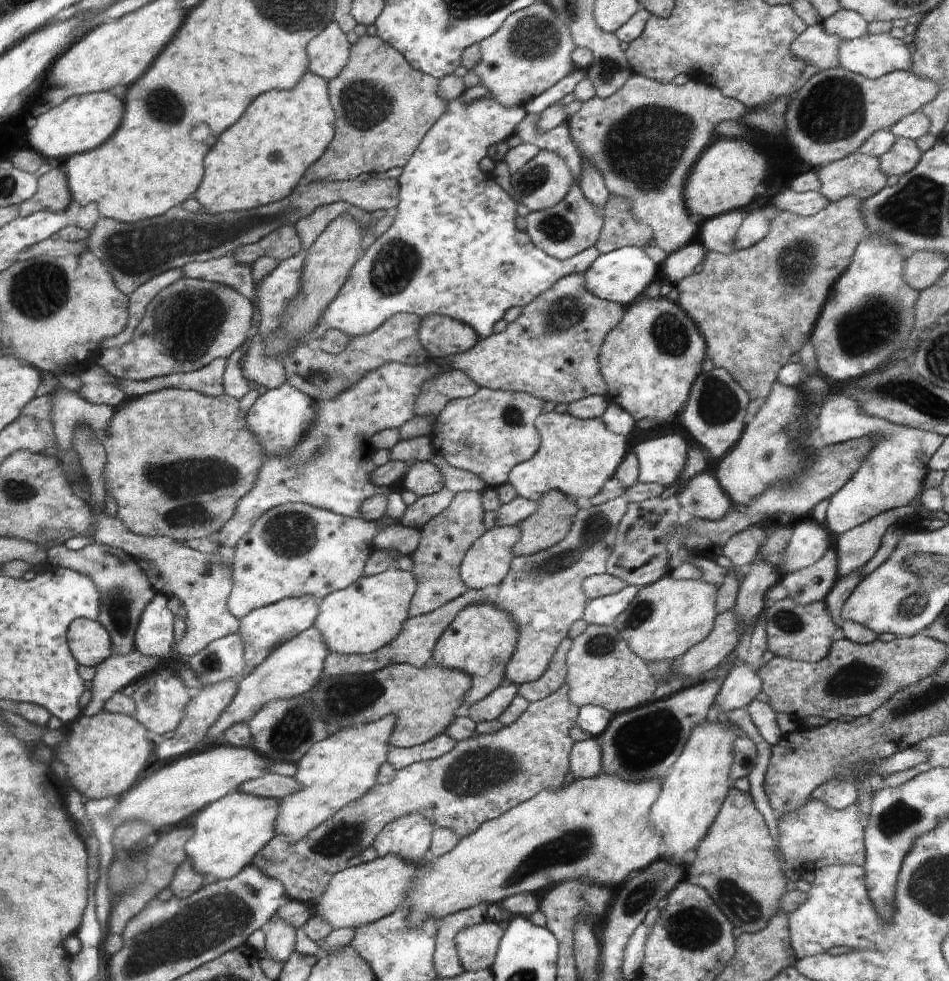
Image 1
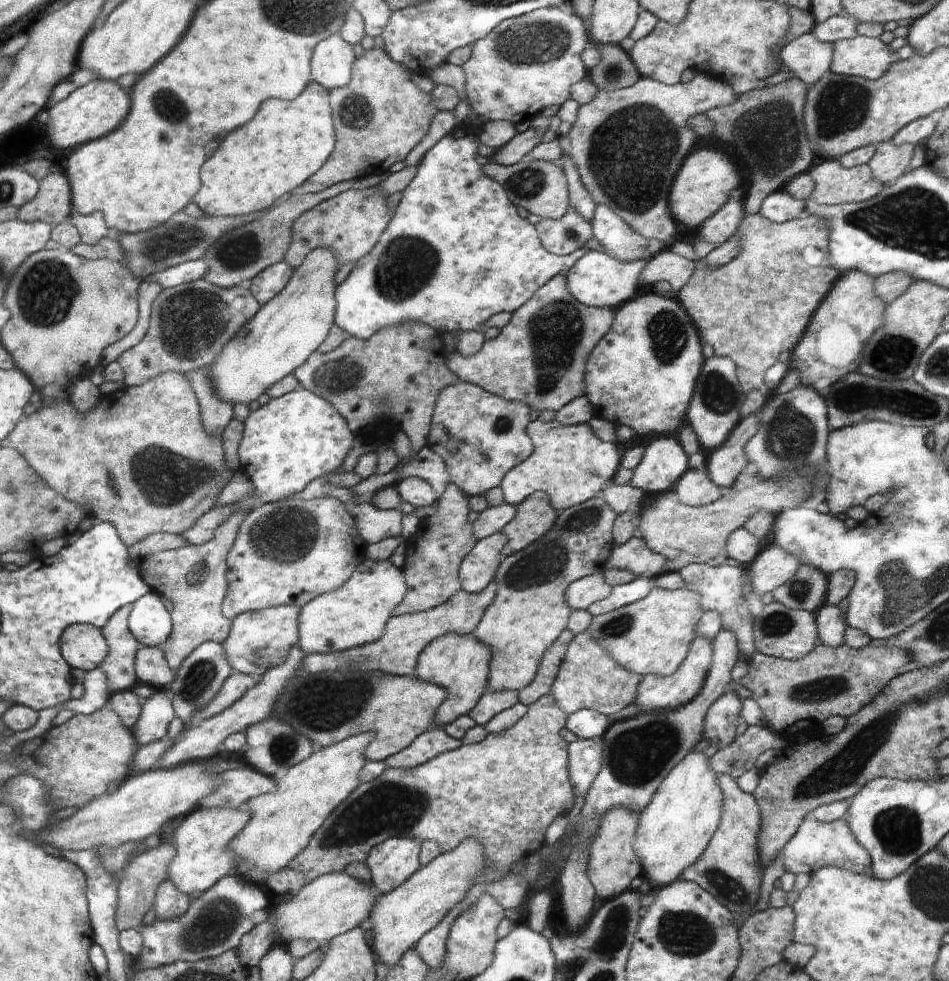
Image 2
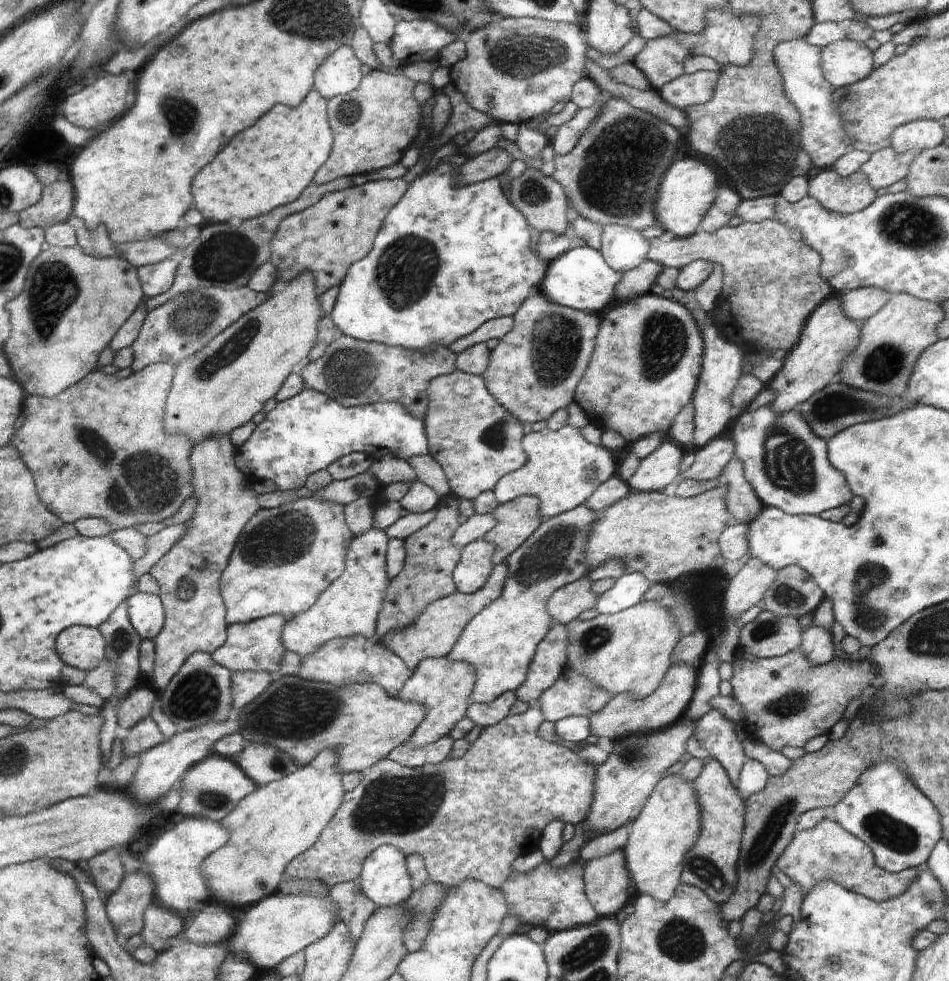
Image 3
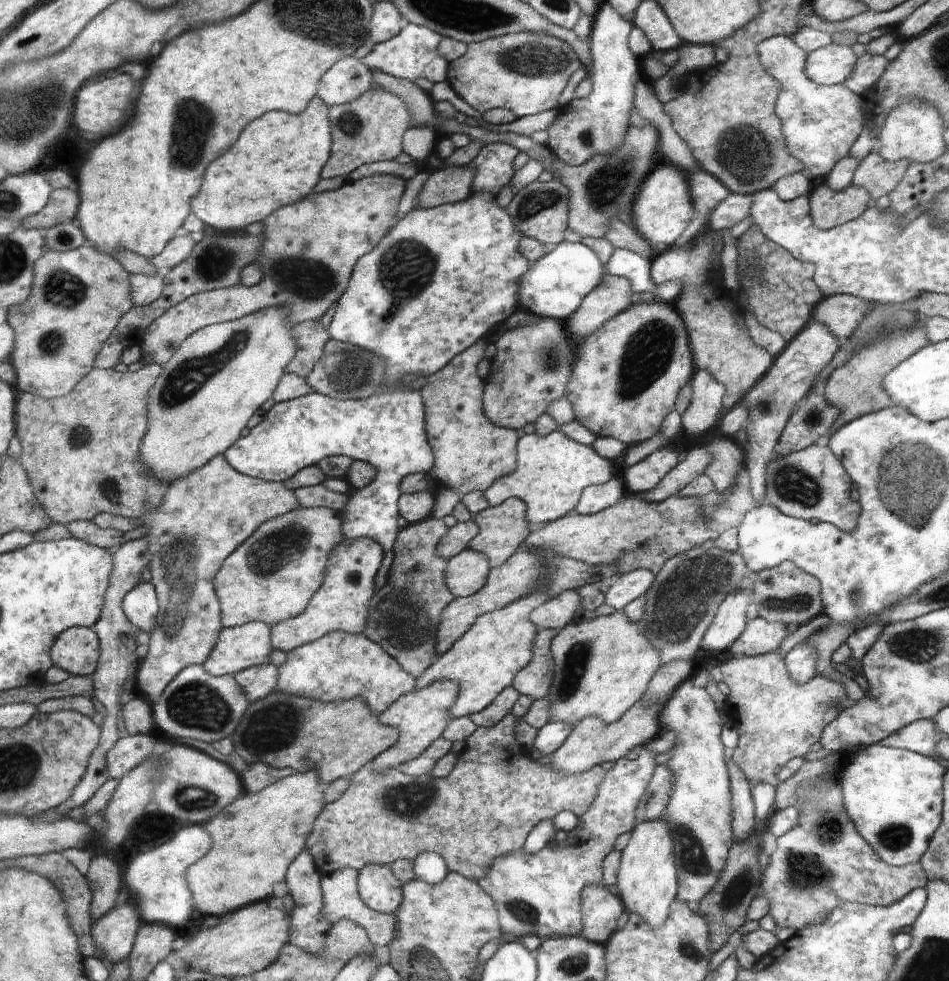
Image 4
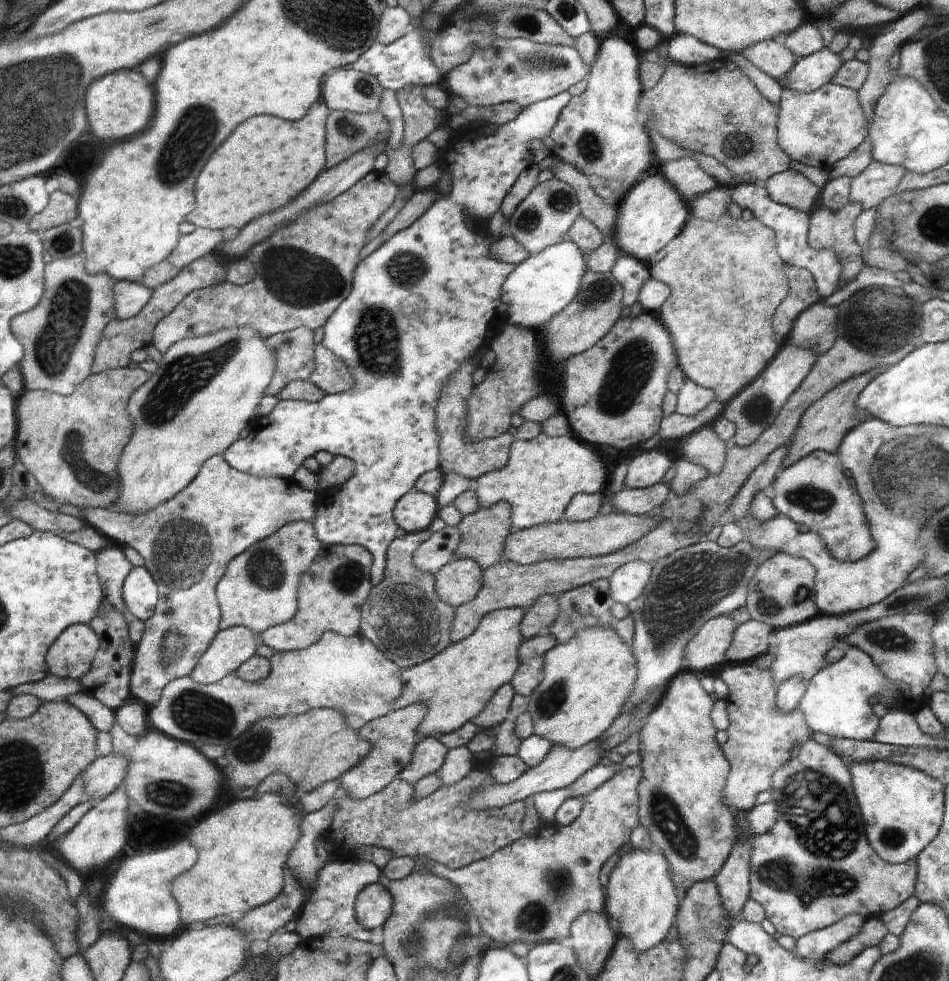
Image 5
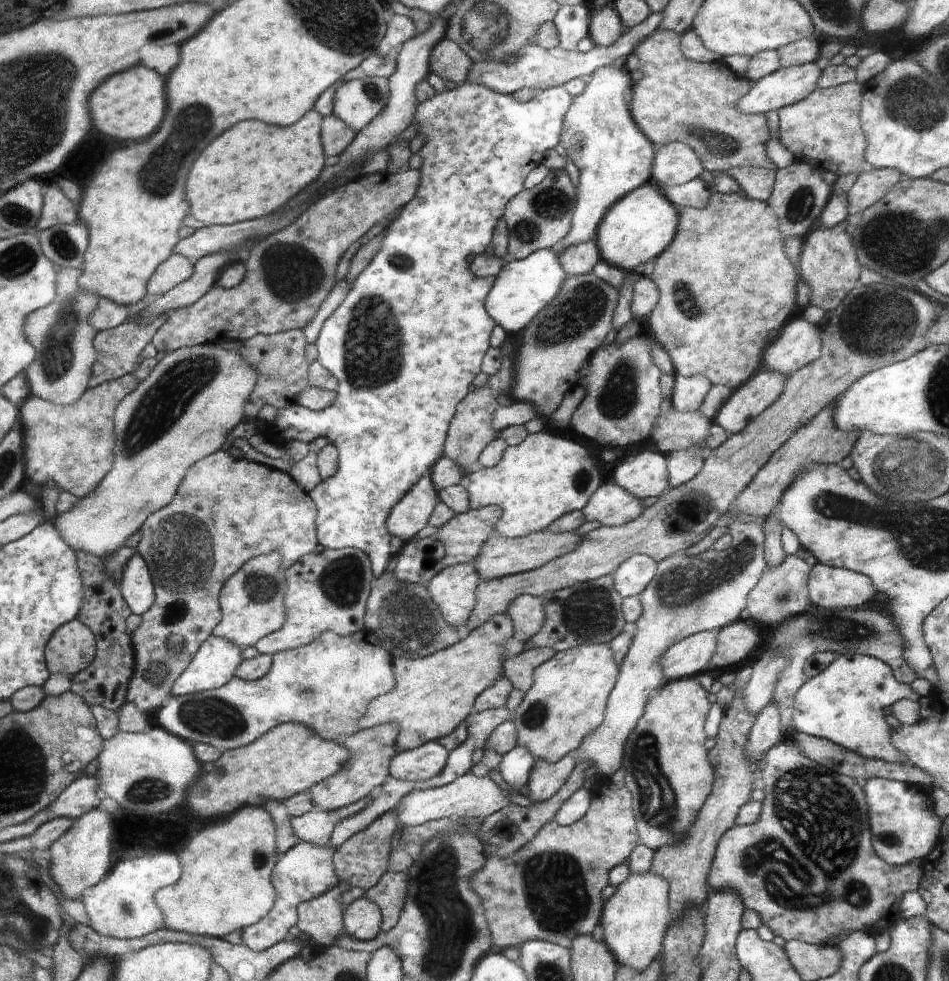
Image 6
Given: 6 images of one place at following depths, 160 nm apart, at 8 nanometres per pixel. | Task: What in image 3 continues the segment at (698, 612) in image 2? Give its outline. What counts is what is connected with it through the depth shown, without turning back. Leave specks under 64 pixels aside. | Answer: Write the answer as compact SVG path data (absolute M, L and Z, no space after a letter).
M641 601L621 613L599 614L594 619L572 620L569 627L568 668L586 676L594 686L608 690L612 696L628 694L630 698L646 698L661 686L672 668L673 651L681 639L681 631L674 626L673 615L659 602Z

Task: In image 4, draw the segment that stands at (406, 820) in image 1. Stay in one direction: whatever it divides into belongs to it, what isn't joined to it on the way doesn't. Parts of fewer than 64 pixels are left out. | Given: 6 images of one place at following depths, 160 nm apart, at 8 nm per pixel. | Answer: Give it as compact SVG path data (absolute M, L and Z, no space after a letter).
M366 865L360 869L357 891L366 906L384 914L396 912L404 900L401 881L389 865Z

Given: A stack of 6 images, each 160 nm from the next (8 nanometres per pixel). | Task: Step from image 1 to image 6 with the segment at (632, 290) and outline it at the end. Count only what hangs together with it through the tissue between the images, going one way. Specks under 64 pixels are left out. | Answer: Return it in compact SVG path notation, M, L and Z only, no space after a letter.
M553 249L538 250L530 257L519 260L508 260L501 273L494 280L494 287L485 301L485 310L490 318L501 326L506 332L520 332L530 325L535 317L554 298L561 293L561 287L568 280L565 268Z

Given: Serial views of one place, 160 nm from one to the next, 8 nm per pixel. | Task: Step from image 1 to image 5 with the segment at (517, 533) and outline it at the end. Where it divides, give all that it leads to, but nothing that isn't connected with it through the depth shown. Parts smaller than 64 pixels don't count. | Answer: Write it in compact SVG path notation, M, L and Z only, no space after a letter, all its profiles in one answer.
M470 558L453 559L434 578L437 594L455 611L466 602L474 601L484 585L480 564Z

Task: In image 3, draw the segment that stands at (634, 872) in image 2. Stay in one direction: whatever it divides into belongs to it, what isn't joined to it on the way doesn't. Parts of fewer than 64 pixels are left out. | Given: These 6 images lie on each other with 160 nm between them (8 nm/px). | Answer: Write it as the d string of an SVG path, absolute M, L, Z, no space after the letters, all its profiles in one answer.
M618 848L608 856L585 863L585 894L602 918L612 918L628 900L630 874L625 852Z

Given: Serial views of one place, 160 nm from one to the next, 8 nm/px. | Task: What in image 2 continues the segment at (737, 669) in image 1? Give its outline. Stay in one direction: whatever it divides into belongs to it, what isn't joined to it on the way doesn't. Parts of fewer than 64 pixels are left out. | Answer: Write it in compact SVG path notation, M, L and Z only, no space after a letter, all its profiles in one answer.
M727 691L721 697L716 699L708 708L703 728L703 738L707 738L711 744L718 744L719 749L729 745L736 736L736 726L739 723L741 716L742 700L738 695L732 691Z

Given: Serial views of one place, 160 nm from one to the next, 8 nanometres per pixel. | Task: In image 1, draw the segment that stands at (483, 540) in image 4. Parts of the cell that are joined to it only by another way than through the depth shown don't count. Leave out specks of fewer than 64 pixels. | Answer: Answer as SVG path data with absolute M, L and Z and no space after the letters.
M551 490L537 503L537 511L518 524L521 538L514 545L514 554L518 556L533 555L564 541L582 506L559 490Z

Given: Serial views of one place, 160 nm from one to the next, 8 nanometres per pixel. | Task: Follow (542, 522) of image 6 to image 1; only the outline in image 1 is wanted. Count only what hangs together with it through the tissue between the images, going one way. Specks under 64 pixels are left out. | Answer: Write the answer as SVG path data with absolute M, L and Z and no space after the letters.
M549 408L538 418L537 429L542 430L542 450L509 474L509 483L519 496L530 500L539 501L551 490L559 490L574 497L578 504L587 504L601 492L608 478L615 476L627 451L626 437L606 429L601 417L581 419Z

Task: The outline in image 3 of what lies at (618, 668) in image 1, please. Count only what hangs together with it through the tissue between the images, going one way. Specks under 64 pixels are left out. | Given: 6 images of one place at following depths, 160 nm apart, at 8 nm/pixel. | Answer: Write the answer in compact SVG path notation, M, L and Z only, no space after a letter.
M566 666L557 684L550 686L537 700L545 721L556 723L571 715L593 716L612 698L608 690L594 686L586 676Z

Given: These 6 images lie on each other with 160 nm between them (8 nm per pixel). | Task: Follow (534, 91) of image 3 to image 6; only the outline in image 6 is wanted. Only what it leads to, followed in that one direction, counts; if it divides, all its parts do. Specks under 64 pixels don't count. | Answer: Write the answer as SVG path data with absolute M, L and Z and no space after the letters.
M651 12L644 22L630 28L626 34L622 34L616 40L616 44L612 44L608 48L595 45L589 52L582 53L578 50L562 50L560 47L545 49L537 44L530 44L522 49L516 58L512 58L512 62L472 63L465 82L482 84L482 86L488 86L490 90L496 90L498 94L508 95L514 95L518 90L526 88L534 88L538 92L554 86L566 85L566 82L580 78L580 76L588 76L590 72L596 72L606 65L623 62L626 57L634 53L644 38L650 37L650 34L659 28L662 16L664 16L664 12Z

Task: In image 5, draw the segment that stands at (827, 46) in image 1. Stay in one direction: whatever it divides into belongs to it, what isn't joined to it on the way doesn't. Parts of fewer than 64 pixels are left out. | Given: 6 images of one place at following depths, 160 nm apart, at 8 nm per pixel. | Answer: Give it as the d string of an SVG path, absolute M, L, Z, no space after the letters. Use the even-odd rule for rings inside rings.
M774 40L758 42L746 50L740 50L740 54L776 81L784 78L784 74L798 61L786 46ZM831 83L816 91L802 94L792 92L790 88L788 90L783 88L783 96L780 118L777 122L777 142L791 160L829 172L836 162L846 158L852 150L856 150L866 140L868 120L864 116L856 90Z

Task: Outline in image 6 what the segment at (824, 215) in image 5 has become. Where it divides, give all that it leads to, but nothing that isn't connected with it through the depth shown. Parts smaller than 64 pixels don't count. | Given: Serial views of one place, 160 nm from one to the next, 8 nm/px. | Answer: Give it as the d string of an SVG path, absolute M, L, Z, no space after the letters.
M846 221L834 228L819 227L814 230L814 234L804 240L801 262L798 264L802 282L812 288L809 306L818 306L824 312L837 309L849 297L860 274L861 264L856 260L856 244L853 243L853 238L846 234L844 226L847 226Z

